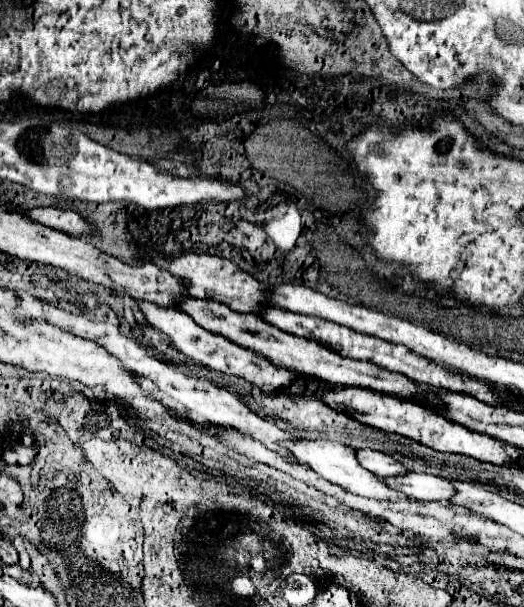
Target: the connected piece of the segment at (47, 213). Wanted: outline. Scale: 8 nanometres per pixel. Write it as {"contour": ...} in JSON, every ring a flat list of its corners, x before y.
{"contour":[[38,207,38,209,32,209,28,213,30,219,42,223,42,225,48,225,52,229,58,229,58,231,64,231,66,235,70,237,80,237,80,235,90,235,94,229,88,221,84,221,78,213,74,211,62,211,62,209,54,209,54,207]]}

